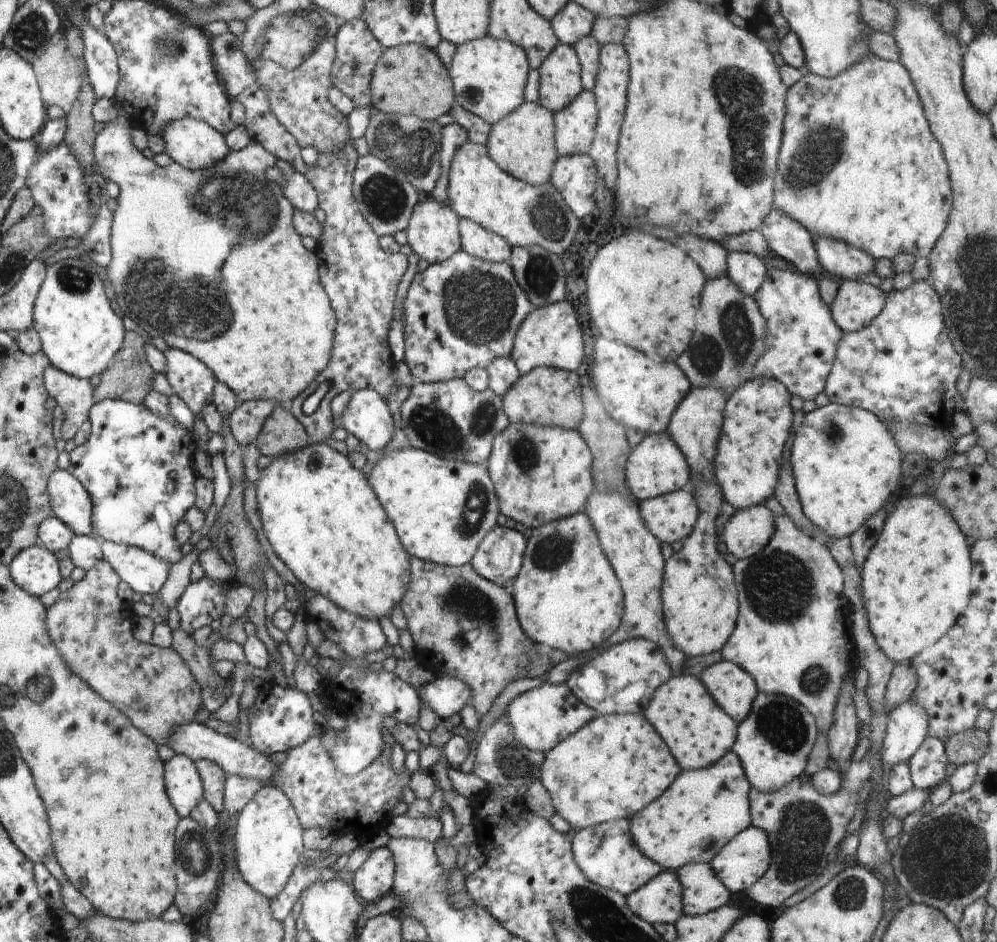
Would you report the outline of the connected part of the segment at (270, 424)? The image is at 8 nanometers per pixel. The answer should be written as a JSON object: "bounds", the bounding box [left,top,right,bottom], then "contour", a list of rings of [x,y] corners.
{"bounds":[255,405,312,457],"contour":[[[280,405],[274,406],[255,440],[260,455],[274,457],[300,450],[312,442],[300,421]]]}

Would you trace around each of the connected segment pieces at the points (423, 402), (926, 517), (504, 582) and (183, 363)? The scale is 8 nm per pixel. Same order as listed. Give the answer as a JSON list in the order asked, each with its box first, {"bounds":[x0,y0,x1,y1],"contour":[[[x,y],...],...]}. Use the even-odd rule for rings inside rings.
[{"bounds":[400,378,510,468],"contour":[[[463,378],[435,383],[415,383],[408,398],[402,403],[400,414],[409,446],[441,456],[449,461],[462,461],[482,465],[485,468],[489,464],[494,437],[510,424],[503,409],[502,398],[489,388],[482,392],[472,390]]]},{"bounds":[861,495,972,663],"contour":[[[908,495],[898,502],[894,510],[886,517],[883,529],[880,533],[880,538],[877,538],[876,544],[868,553],[866,562],[861,568],[862,579],[862,596],[863,605],[867,612],[869,625],[875,641],[880,647],[880,650],[894,663],[910,662],[913,656],[916,656],[923,648],[936,644],[948,632],[951,626],[955,626],[962,611],[968,606],[968,599],[971,597],[971,570],[972,570],[972,557],[971,549],[966,543],[966,537],[960,530],[955,518],[946,510],[939,502],[938,499],[932,495]]]},{"bounds":[470,525,527,594],"contour":[[[496,525],[484,536],[470,563],[482,578],[511,594],[526,545],[527,539],[518,530]]]},{"bounds":[163,347,217,415],"contour":[[[168,347],[163,353],[166,359],[163,374],[172,386],[173,394],[182,398],[194,414],[200,415],[202,407],[212,402],[213,388],[217,383],[215,374],[200,359],[183,350]]]}]

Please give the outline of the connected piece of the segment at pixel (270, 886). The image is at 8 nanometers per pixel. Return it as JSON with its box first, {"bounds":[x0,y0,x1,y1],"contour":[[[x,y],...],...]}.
{"bounds":[233,787,303,900],"contour":[[[260,787],[254,798],[237,814],[233,830],[235,861],[243,879],[268,900],[284,890],[292,870],[303,858],[303,828],[292,802],[280,788]]]}

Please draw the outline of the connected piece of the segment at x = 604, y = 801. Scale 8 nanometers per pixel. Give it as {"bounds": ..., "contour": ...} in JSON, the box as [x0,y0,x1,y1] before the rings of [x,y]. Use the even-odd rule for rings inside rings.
{"bounds":[541,712,681,829],"contour":[[[634,712],[599,715],[545,754],[541,783],[551,796],[555,812],[571,828],[583,829],[616,819],[630,821],[634,814],[655,801],[676,780],[681,769],[667,744],[644,715]]]}

